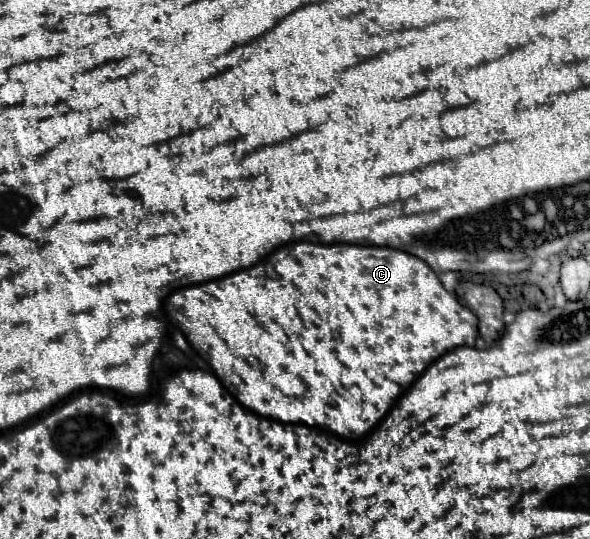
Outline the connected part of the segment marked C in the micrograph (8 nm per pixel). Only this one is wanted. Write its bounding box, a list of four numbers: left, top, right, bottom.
[166,241,478,441]

